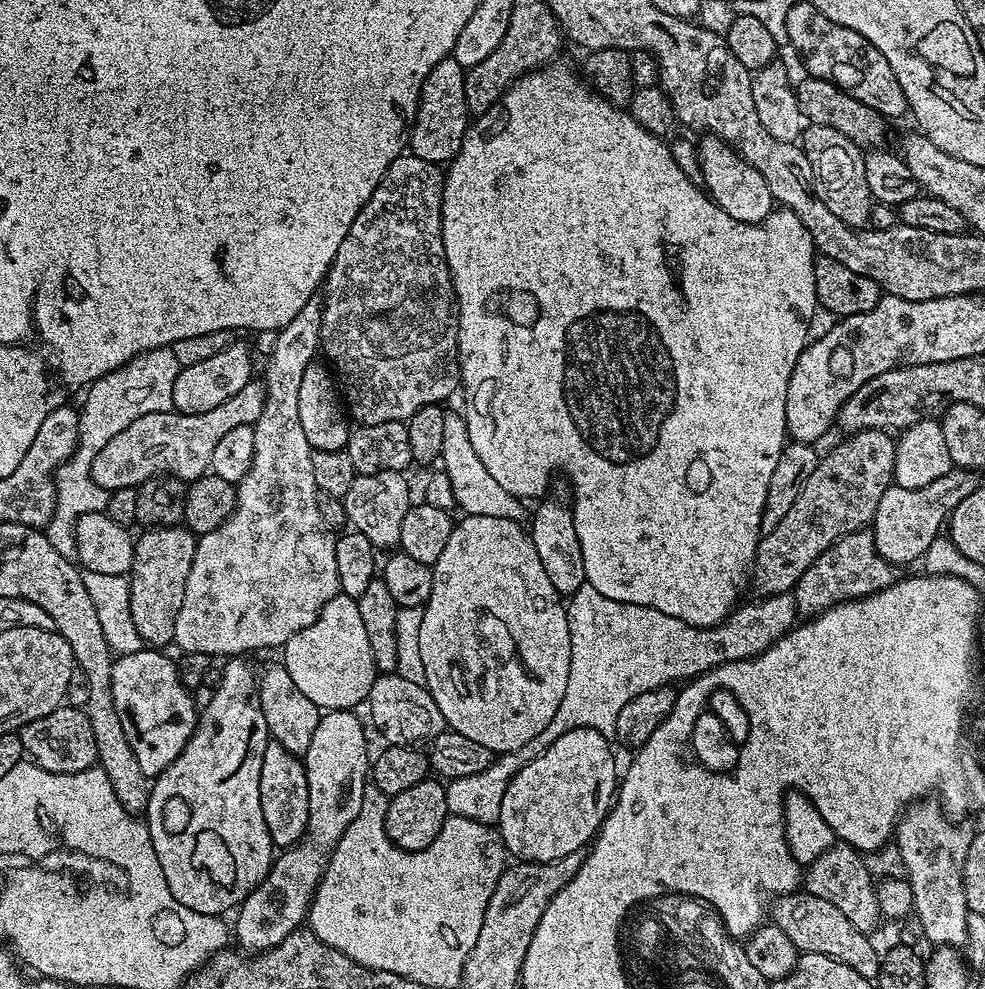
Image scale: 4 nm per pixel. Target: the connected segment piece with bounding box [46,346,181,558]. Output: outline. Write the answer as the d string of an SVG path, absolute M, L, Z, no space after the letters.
M172 347L155 348L134 360L129 360L123 368L109 372L87 385L83 393L84 405L79 405L80 445L64 464L55 471L56 508L46 527L50 546L58 554L69 558L76 554L76 524L82 514L103 512L108 507L109 492L92 481L92 460L104 449L116 434L122 434L126 426L146 414L173 411L174 381L181 367L178 358L174 358Z

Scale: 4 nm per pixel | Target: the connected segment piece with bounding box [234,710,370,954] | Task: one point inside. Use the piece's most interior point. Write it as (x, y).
(337, 763)

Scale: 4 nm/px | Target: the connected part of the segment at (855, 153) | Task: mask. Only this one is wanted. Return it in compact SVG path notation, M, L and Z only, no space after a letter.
M809 123L802 133L802 144L805 149L820 148L811 157L812 191L830 209L834 218L842 218L846 226L861 229L869 223L871 208L874 203L874 190L866 186L866 166L864 165L865 149L858 144L852 144L846 134L838 134L830 126L820 126Z

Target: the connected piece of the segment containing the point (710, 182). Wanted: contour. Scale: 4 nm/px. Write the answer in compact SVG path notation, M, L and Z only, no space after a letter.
M705 135L704 141L699 141L698 155L700 158L700 176L703 187L715 204L730 218L738 218L738 222L760 224L774 211L774 201L770 194L770 186L766 186L766 178L750 166L725 140L717 136Z

